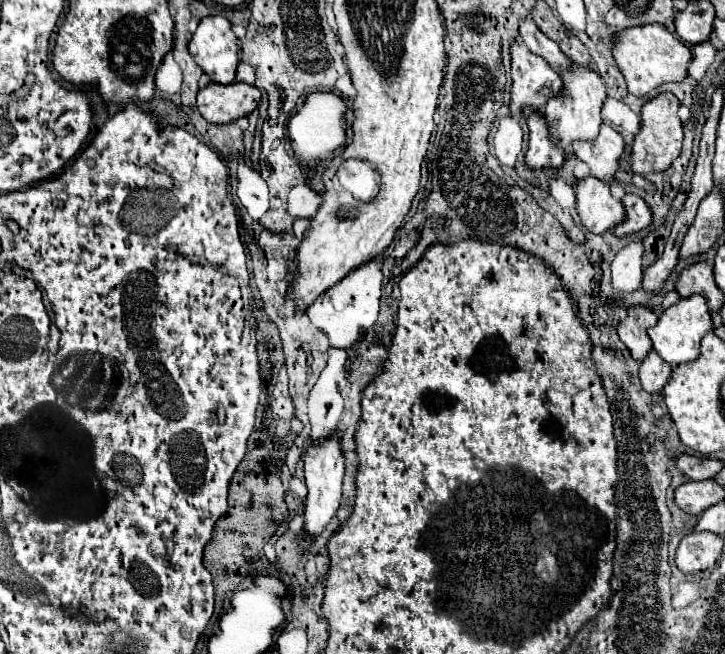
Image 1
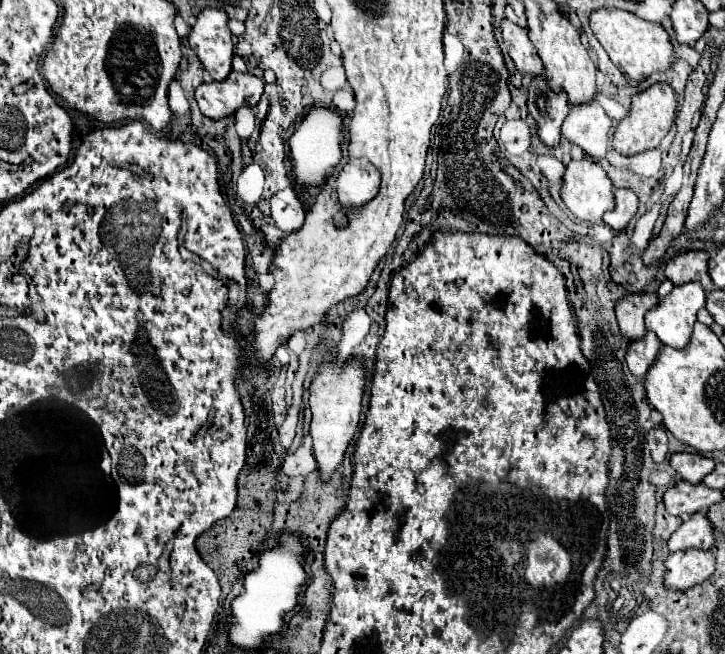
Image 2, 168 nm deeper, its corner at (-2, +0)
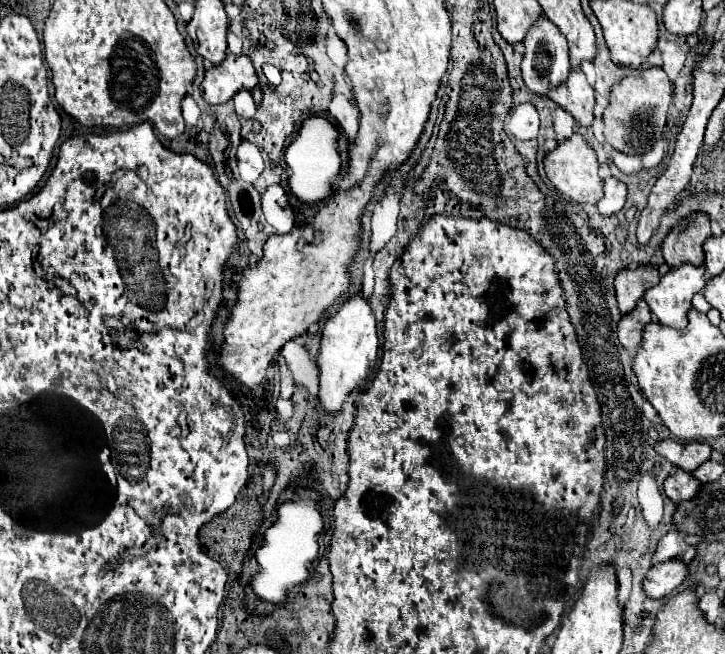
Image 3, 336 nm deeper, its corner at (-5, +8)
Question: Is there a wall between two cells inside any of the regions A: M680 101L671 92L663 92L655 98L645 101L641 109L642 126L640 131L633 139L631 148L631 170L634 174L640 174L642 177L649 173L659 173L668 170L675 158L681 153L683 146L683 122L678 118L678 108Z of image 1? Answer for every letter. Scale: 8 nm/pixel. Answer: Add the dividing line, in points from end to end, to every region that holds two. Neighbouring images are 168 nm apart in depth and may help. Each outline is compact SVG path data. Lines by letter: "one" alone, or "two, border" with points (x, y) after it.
A: one

